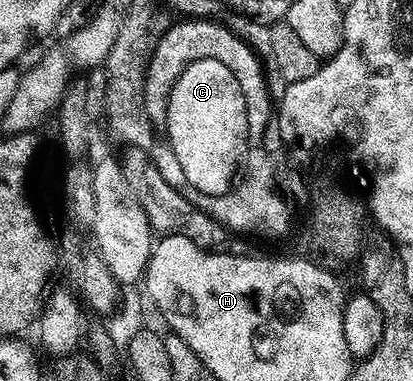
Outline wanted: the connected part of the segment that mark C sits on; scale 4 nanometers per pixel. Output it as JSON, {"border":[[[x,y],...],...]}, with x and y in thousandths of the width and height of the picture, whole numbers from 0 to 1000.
{"border":[[[533,157],[458,165],[412,244],[397,341],[412,349],[421,415],[460,493],[496,509],[538,509],[559,499],[600,394],[596,265],[571,199],[562,199]]]}

